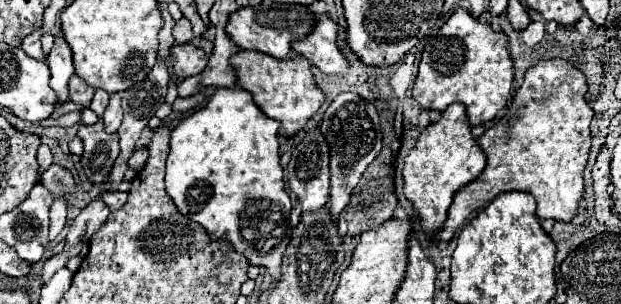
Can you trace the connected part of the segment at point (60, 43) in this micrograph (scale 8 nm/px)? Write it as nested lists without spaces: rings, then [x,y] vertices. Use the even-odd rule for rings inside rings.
[[[63,35],[55,37],[53,49],[47,55],[47,65],[51,69],[51,89],[57,93],[57,103],[65,103],[69,99],[69,79],[75,71],[71,47],[63,39]]]

